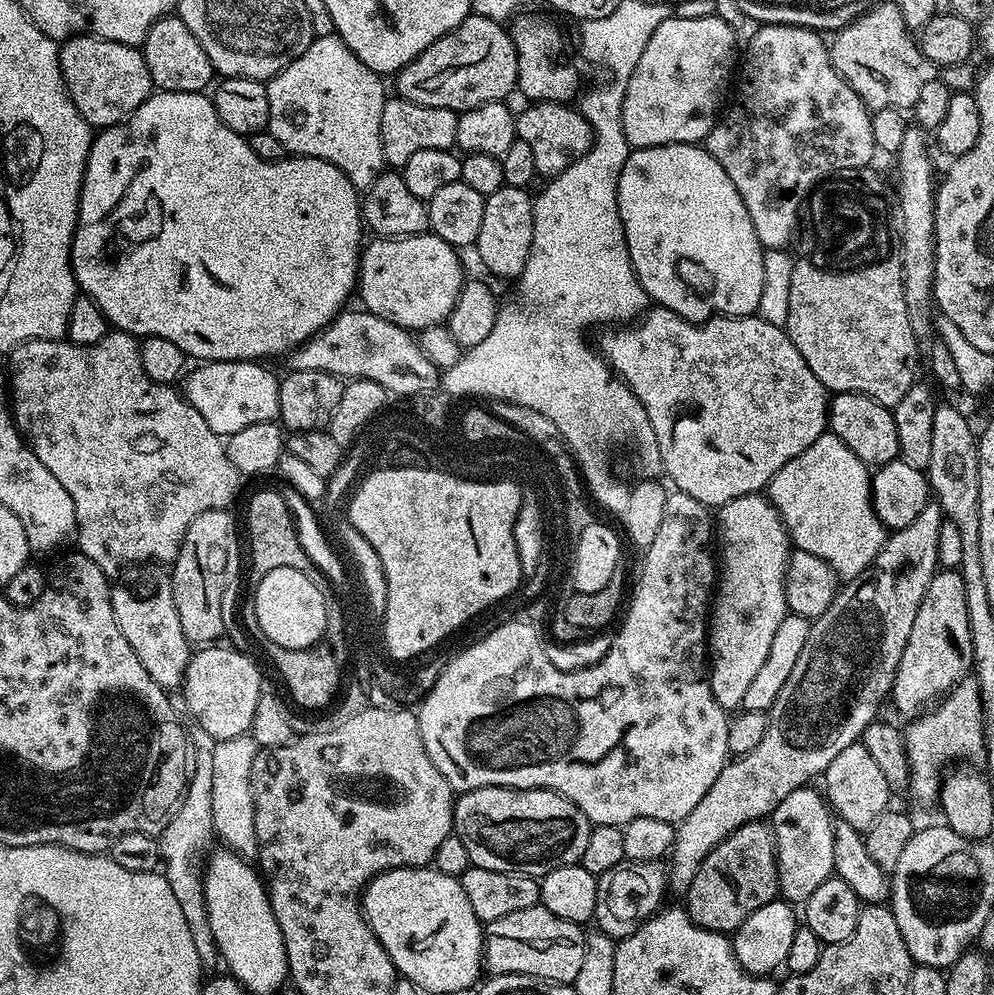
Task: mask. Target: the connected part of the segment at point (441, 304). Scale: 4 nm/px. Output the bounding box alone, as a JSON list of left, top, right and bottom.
[358,234,466,330]

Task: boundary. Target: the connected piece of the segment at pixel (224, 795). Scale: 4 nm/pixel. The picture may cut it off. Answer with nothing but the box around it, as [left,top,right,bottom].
[213,734,258,858]

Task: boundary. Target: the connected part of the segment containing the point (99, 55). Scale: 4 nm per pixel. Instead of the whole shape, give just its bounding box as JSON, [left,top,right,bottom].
[60,34,154,130]

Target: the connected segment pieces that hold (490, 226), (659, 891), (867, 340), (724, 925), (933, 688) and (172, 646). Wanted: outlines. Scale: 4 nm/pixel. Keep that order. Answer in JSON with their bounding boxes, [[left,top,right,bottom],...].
[[474,188,534,278],[594,860,670,942],[786,258,918,409],[686,823,780,934],[890,571,973,718],[112,578,190,690]]

